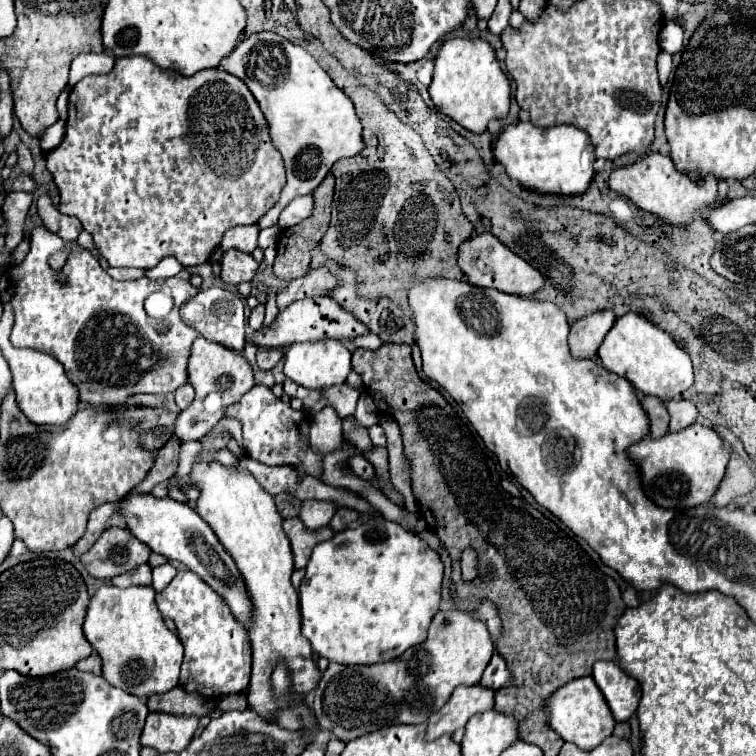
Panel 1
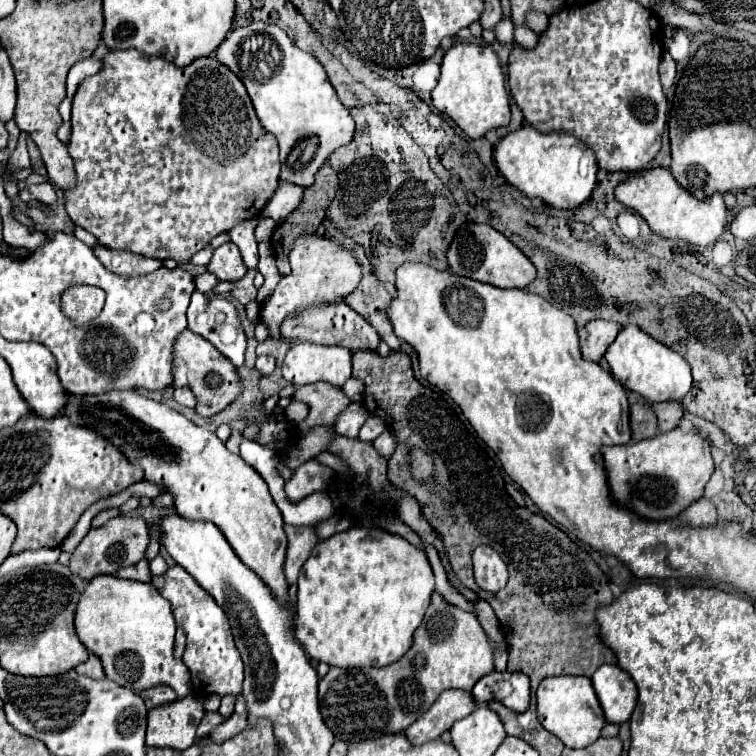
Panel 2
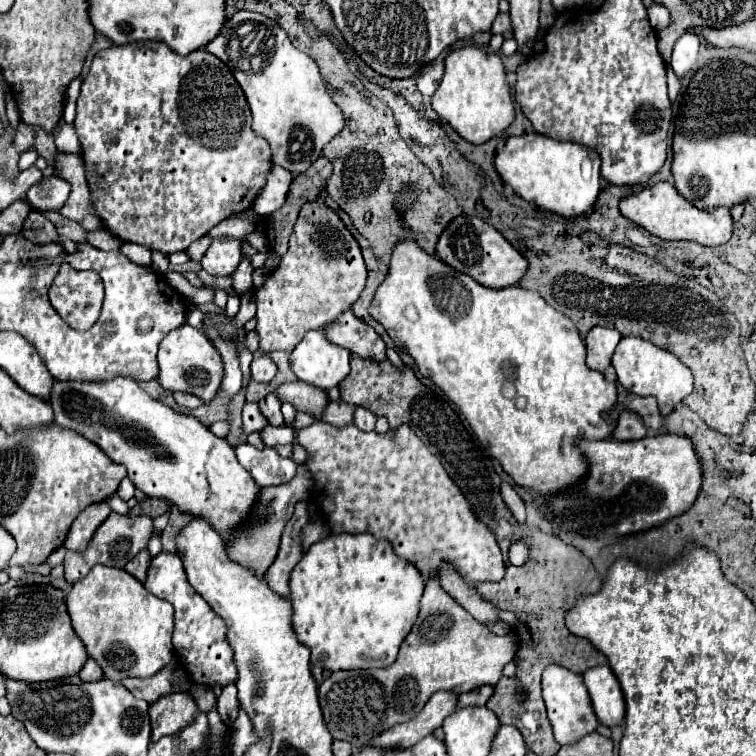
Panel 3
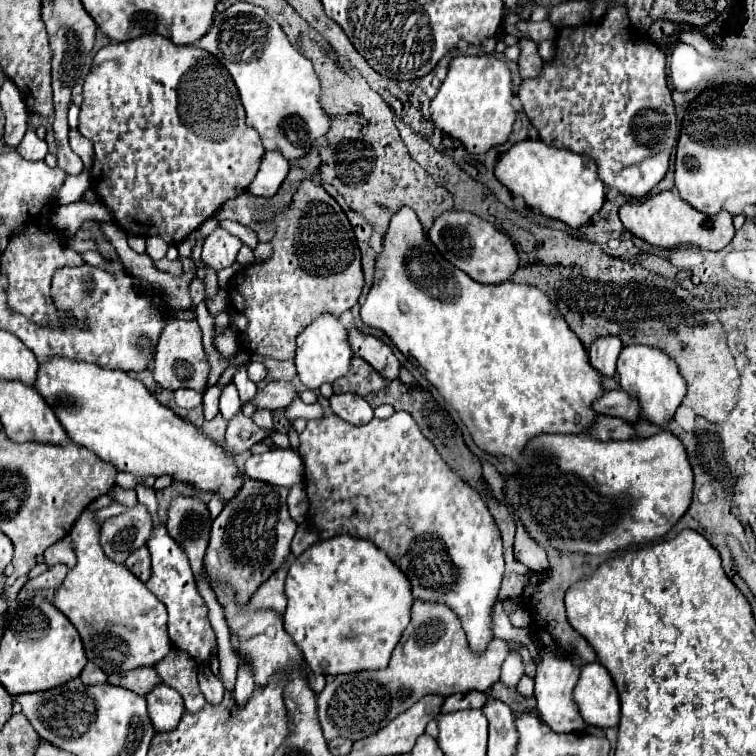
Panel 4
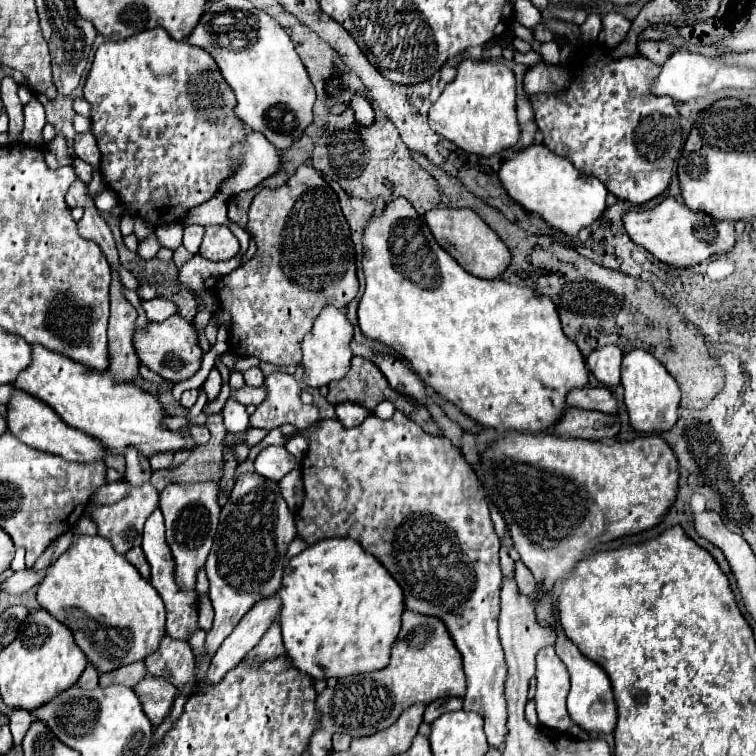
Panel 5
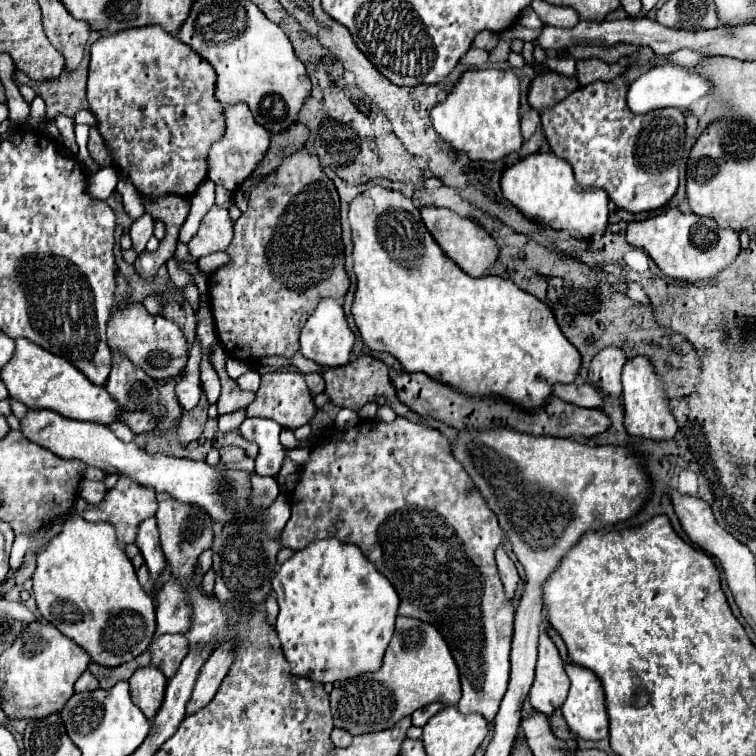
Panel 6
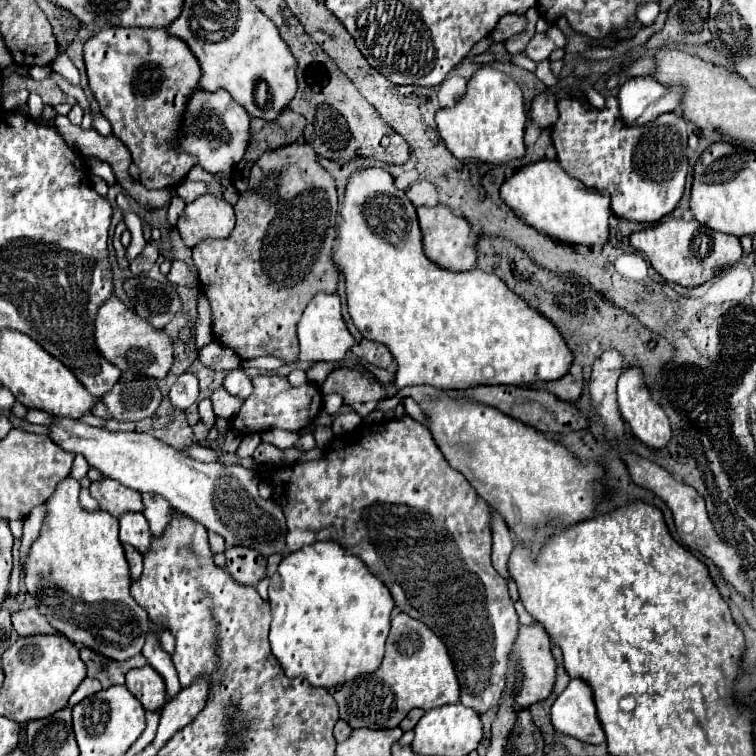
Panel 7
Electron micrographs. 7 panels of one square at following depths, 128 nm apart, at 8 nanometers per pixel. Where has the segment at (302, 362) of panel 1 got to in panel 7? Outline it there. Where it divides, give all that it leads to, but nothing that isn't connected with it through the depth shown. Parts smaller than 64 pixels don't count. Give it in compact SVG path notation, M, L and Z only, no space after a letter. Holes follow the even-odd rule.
M316 294L310 304L306 306L300 322L298 322L298 340L300 340L300 352L298 360L318 362L318 360L342 360L346 352L352 348L354 338L346 328L346 322L340 312L340 298L338 294ZM267 355L252 360L243 360L241 366L243 368L259 368L265 371L274 371L283 366L283 361L274 356Z

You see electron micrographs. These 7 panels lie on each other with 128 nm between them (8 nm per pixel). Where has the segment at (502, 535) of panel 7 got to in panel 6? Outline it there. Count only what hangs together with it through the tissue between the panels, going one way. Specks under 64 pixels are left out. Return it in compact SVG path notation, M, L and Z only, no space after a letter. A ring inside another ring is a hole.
M502 546L496 550L496 562L498 562L498 572L500 572L500 578L502 578L502 584L504 584L506 600L514 604L514 602L516 602L514 592L516 592L516 586L518 586L518 582L520 582L520 576L518 576L516 566L512 564L512 560L508 558L508 554L504 552Z

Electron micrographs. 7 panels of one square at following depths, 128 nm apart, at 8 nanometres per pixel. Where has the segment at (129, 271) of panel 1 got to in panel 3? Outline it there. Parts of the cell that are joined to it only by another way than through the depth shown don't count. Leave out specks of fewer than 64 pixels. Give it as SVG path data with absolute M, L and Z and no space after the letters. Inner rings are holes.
M124 242L120 252L134 264L140 264L140 266L150 266L152 264L152 252L144 246L138 246L138 244L130 244L130 242Z

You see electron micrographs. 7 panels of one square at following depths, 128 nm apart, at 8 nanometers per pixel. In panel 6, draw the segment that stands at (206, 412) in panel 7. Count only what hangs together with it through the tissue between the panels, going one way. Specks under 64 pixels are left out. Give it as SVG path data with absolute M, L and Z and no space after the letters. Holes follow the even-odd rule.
M206 356L202 358L200 378L202 378L202 388L204 388L206 396L208 396L208 402L214 404L218 400L218 396L220 396L220 380L218 380L216 370L212 368L212 364L210 364L210 360Z

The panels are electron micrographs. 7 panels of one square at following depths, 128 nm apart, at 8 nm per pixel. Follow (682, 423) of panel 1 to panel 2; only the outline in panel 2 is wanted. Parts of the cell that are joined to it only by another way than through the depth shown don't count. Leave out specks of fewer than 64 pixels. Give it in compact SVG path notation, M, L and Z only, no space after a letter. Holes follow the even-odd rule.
M660 402L652 404L652 408L658 416L660 432L670 432L678 426L678 402Z

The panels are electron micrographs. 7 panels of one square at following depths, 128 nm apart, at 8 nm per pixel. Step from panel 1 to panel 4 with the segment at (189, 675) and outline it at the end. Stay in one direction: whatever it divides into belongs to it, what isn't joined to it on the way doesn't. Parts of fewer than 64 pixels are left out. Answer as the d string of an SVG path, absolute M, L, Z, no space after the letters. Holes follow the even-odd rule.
M160 524L152 530L152 538L148 540L148 548L152 554L152 574L146 582L148 590L160 598L168 608L168 632L172 644L192 656L198 664L208 664L212 656L218 654L216 634L208 620L208 608L196 588L194 574L190 570L188 558L184 556L184 550L168 536L166 528Z

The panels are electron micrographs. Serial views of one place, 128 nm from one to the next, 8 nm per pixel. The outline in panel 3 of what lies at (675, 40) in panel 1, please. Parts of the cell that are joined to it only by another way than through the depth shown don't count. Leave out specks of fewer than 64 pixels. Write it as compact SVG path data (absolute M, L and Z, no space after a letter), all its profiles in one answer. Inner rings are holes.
M686 32L678 38L678 42L674 44L674 50L672 50L672 68L676 72L678 78L682 76L692 76L696 72L696 66L698 64L698 54L700 54L700 38L692 32Z

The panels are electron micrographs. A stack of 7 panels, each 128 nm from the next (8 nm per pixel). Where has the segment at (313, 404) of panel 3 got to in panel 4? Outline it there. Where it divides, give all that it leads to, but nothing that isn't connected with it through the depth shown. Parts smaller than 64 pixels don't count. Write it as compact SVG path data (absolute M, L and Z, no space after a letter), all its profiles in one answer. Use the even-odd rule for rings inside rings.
M268 382L266 388L256 394L252 404L258 408L278 410L278 408L286 408L296 396L298 392L290 382Z

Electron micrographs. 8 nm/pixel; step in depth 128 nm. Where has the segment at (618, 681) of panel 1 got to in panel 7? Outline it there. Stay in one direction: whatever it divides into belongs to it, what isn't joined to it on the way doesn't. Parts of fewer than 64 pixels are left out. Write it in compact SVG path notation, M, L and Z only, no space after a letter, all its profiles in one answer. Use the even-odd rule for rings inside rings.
M570 680L568 688L556 698L552 706L552 724L556 732L574 736L580 742L604 742L604 730L596 714L592 688L580 680Z

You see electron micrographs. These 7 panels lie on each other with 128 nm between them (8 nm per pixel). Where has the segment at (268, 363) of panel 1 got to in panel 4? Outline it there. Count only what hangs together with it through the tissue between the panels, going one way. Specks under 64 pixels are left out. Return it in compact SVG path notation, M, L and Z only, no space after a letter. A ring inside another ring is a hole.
M256 360L256 362L250 362L248 364L248 376L250 376L252 382L258 384L258 382L262 382L268 376L268 370L266 370L266 366L262 362Z

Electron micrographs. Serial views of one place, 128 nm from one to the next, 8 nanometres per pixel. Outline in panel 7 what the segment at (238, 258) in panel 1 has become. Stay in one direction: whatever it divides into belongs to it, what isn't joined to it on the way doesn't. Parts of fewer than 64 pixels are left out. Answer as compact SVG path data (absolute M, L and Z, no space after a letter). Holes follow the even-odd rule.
M202 194L190 202L178 220L178 232L188 248L206 238L224 240L234 228L234 208L212 194Z

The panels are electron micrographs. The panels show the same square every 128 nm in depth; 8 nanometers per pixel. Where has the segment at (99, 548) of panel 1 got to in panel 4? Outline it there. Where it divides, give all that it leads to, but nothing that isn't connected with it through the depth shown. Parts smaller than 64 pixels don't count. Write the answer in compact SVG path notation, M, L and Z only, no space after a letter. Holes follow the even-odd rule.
M136 504L128 508L126 514L116 518L108 518L100 530L100 544L104 554L116 562L124 564L124 560L148 542L152 530L152 520L146 506ZM69 536L64 537L62 540L56 542L44 552L44 562L48 566L54 564L66 564L68 570L72 570L76 565L76 555L71 548L71 539Z

